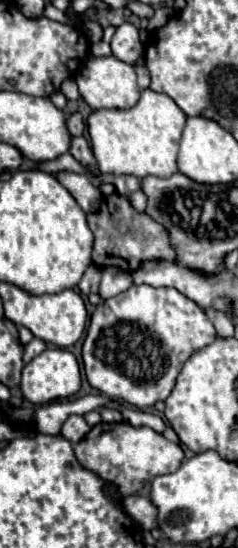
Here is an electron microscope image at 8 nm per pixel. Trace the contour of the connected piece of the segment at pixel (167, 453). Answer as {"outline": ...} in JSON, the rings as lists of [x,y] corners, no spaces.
{"outline":[[[126,421],[98,423],[80,443],[74,445],[74,453],[84,469],[92,471],[104,481],[116,483],[122,495],[132,495],[132,491],[138,491],[148,479],[156,475],[176,471],[184,459],[180,445],[168,441],[164,435],[152,431],[150,427],[132,427]]]}

